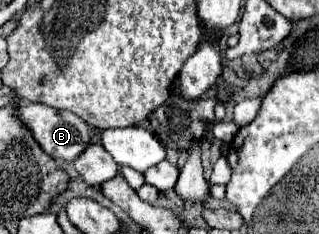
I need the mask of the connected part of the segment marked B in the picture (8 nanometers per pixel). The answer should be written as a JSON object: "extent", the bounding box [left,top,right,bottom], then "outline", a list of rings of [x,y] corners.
{"extent":[16,103,90,161],"outline":[[[24,103],[16,109],[16,119],[32,133],[34,141],[52,157],[52,159],[64,159],[64,161],[74,161],[80,151],[90,143],[90,131],[80,117],[68,113],[68,111],[56,111],[48,105],[42,103]]]}

